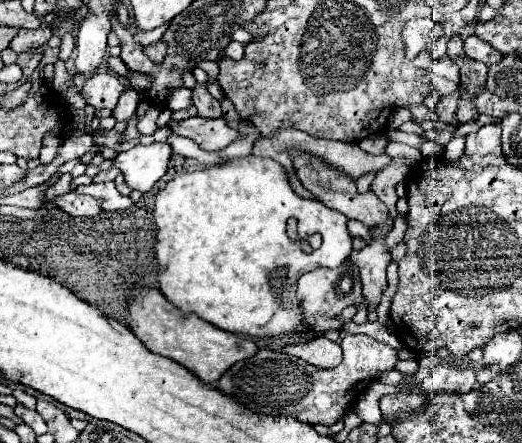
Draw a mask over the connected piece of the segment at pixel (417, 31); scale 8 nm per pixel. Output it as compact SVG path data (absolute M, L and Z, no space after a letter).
M412 18L402 30L406 54L416 56L418 52L430 50L432 42L442 36L442 28L432 18Z

